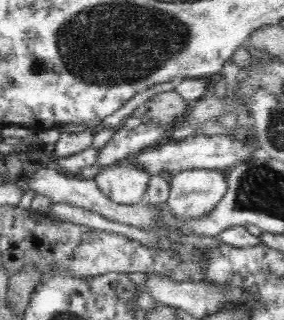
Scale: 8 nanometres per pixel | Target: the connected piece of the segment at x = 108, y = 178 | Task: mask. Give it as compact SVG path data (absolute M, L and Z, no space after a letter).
M132 157L103 167L94 177L100 191L117 204L139 204L147 192L150 174L131 159Z

